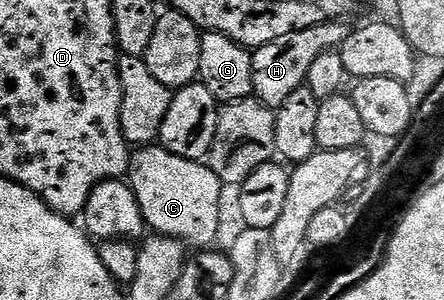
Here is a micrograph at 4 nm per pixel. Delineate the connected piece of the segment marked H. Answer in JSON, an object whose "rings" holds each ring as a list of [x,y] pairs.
{"rings":[[[342,20],[323,22],[320,25],[292,32],[262,45],[252,55],[254,68],[253,95],[268,107],[278,110],[288,100],[290,94],[307,81],[314,60],[327,50],[335,49],[344,42],[349,25]]]}

